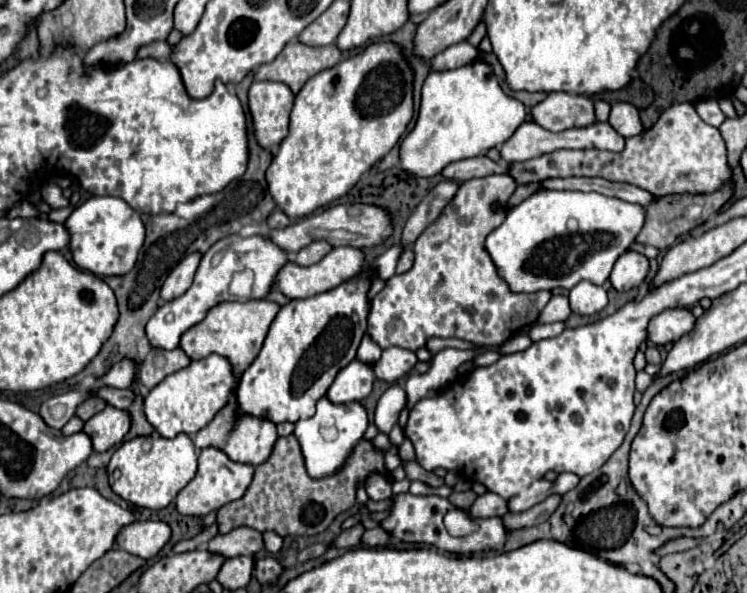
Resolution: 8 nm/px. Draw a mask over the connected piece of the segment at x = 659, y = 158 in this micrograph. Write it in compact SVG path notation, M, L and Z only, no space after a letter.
M674 103L668 107L658 121L642 131L642 135L634 135L626 139L626 145L620 153L612 151L598 151L598 149L584 149L584 151L552 151L522 163L508 163L508 175L518 183L532 183L532 181L544 181L550 177L602 177L608 181L620 181L620 183L630 183L634 187L640 187L644 191L650 191L652 195L670 195L670 193L712 193L722 187L722 183L730 177L730 169L726 163L726 145L722 135L718 133L716 127L706 125L694 107L690 103Z

